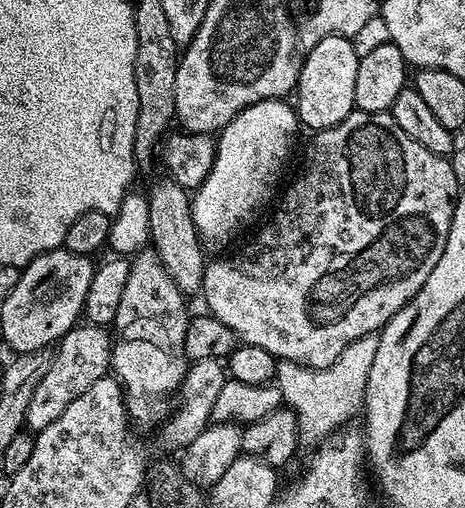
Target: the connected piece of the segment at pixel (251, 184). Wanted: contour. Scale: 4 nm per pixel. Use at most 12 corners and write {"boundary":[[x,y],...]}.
{"boundary":[[288,100],[220,130],[191,197],[202,246],[225,245],[272,199],[299,122]]}

